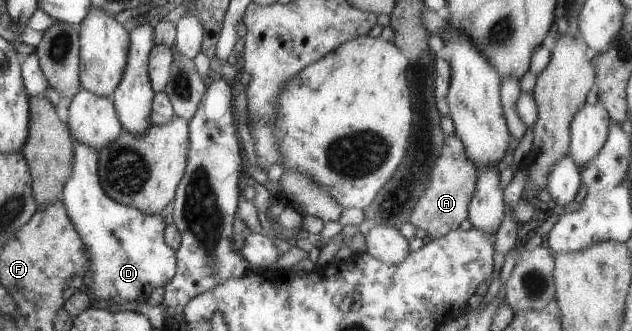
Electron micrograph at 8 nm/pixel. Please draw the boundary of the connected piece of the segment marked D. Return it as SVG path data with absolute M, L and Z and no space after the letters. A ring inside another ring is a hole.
M72 141L70 173L59 199L78 233L86 254L91 257L83 275L83 289L96 299L115 303L146 302L153 287L164 285L176 268L174 251L164 242L165 223L160 214L147 215L113 201L101 187L98 155L85 144Z

